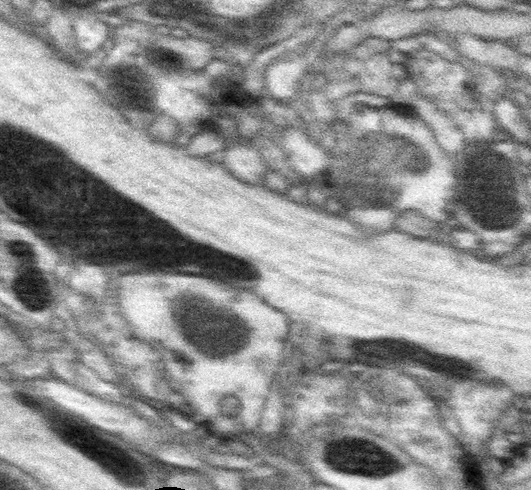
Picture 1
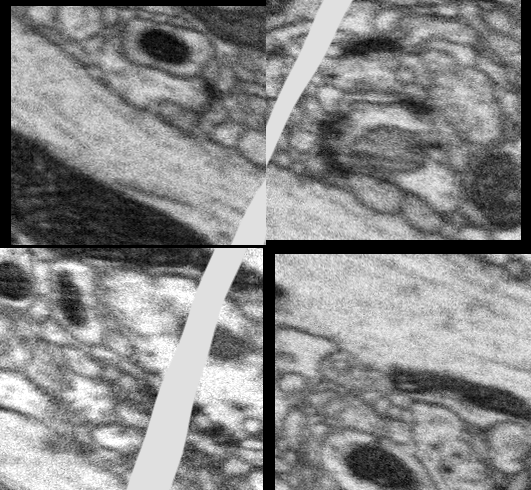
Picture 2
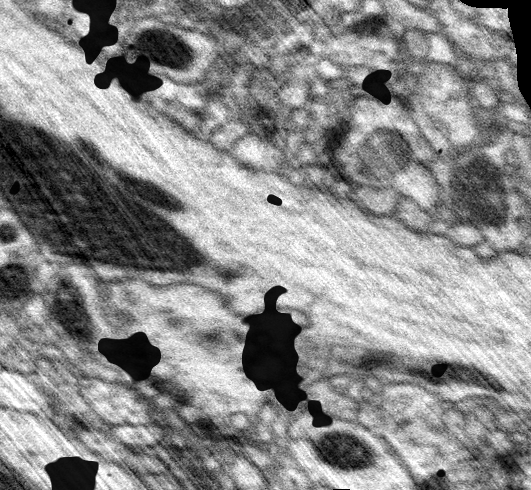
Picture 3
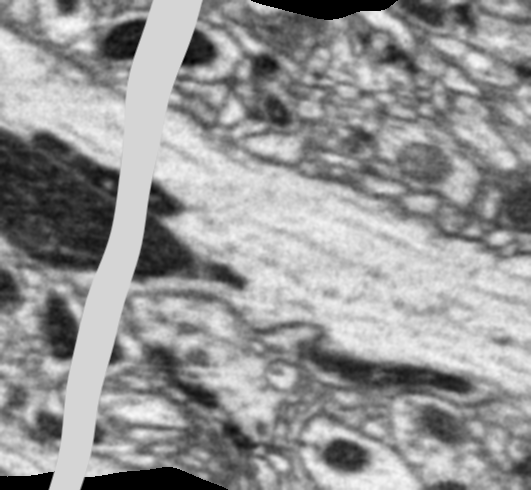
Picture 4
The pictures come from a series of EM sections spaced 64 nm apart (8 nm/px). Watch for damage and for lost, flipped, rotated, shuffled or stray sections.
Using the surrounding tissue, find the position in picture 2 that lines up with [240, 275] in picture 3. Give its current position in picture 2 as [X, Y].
[251, 285]

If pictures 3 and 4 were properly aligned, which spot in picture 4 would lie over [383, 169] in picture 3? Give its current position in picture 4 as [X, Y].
[424, 178]

